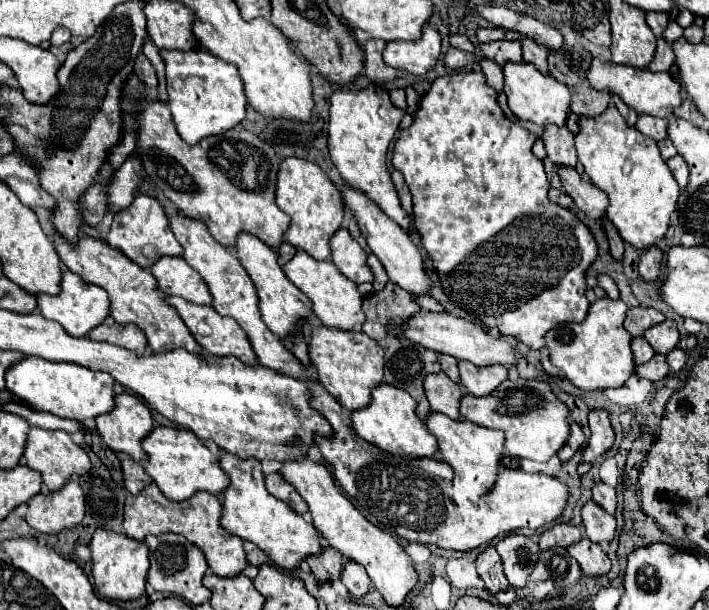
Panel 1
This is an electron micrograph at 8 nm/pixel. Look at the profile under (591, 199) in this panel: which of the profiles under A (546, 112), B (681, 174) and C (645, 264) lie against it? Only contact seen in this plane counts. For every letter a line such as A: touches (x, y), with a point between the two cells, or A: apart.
A: apart
B: apart
C: apart

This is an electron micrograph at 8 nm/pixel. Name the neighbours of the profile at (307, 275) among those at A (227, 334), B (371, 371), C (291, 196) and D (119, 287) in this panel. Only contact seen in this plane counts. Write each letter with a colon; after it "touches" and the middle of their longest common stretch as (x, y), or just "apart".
A: apart
B: touches (340, 328)
C: touches (312, 256)
D: apart

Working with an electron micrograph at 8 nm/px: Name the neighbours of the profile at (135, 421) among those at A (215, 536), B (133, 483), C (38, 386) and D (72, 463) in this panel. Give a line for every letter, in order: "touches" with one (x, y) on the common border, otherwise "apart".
A: apart
B: touches (135, 459)
C: touches (107, 411)
D: apart

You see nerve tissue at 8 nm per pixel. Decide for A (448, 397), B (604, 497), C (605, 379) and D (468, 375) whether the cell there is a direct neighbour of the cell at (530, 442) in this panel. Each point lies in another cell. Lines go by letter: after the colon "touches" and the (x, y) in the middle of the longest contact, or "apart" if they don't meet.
A: touches (459, 405)
B: apart
C: apart
D: touches (489, 393)

